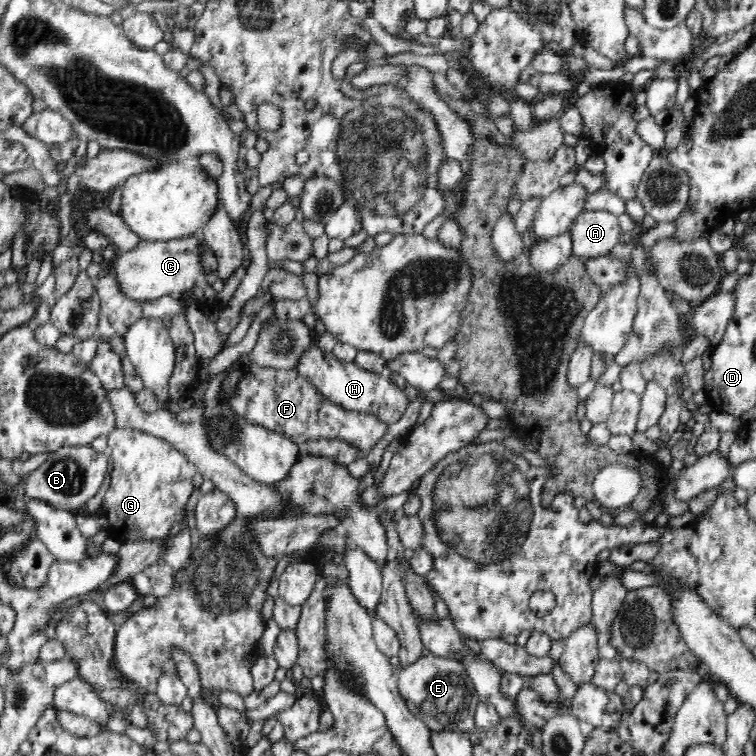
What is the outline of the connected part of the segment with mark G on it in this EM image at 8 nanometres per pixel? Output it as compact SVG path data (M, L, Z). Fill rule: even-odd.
M116 427L107 434L107 438L107 453L112 456L113 464L110 486L104 492L102 507L103 516L109 521L107 535L121 544L173 538L174 544L165 546L165 554L161 558L177 571L188 569L191 537L186 503L195 490L195 464L172 443L138 429ZM176 527L180 530L172 534L175 537L166 537Z

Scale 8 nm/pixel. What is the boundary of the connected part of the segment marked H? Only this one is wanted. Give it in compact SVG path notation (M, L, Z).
M316 344L300 355L295 371L311 382L330 402L344 410L368 413L379 417L386 424L398 422L408 406L404 389L400 389L387 373L374 373L360 368L355 362L337 359L331 352L323 352Z

